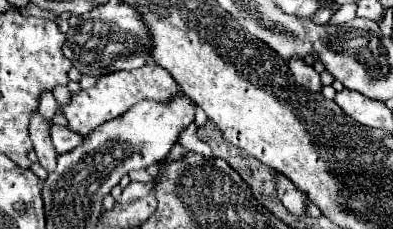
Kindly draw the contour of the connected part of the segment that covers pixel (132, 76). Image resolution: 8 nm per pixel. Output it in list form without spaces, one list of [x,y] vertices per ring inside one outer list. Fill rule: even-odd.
[[[148,61],[144,67],[140,69],[132,69],[132,71],[118,71],[118,73],[108,73],[102,75],[98,79],[98,83],[88,89],[88,91],[80,91],[74,93],[70,97],[70,103],[60,107],[60,115],[66,117],[68,121],[68,129],[72,129],[78,135],[88,135],[92,129],[96,129],[98,125],[120,117],[122,113],[126,113],[132,105],[140,103],[142,99],[150,99],[150,101],[160,101],[160,103],[168,103],[174,95],[178,93],[178,83],[174,81],[174,77],[162,69],[160,65]]]

